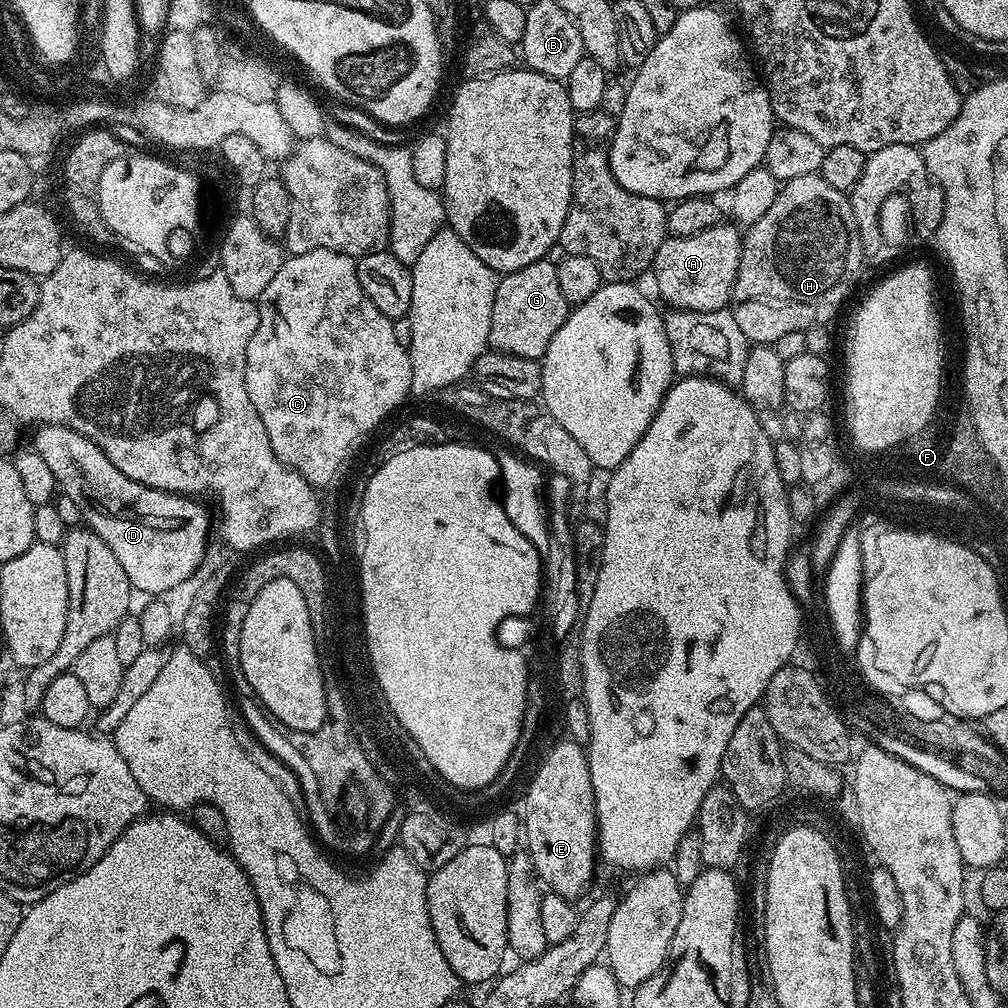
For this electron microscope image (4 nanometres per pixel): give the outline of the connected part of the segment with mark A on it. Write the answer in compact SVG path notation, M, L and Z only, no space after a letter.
M721 222L693 236L668 236L652 259L650 269L651 275L656 275L657 294L672 310L713 312L728 308L742 248L741 229L732 222Z

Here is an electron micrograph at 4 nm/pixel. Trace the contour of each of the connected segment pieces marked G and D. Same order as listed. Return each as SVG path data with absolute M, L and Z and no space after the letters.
M551 259L530 262L522 270L505 272L499 277L494 294L494 314L490 314L489 345L497 352L540 360L550 346L550 338L558 334L566 322L570 305L558 286L558 270Z
M45 424L39 425L33 432L32 448L54 474L59 491L77 504L87 527L111 548L137 593L144 592L146 596L165 595L164 592L184 583L199 568L206 554L210 532L210 518L201 501L134 482L110 462L95 442L69 427Z

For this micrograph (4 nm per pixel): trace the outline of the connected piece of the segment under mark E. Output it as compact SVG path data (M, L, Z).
M571 738L553 743L536 768L522 807L522 840L532 855L531 867L547 891L576 902L592 884L598 865L596 803L587 751Z

